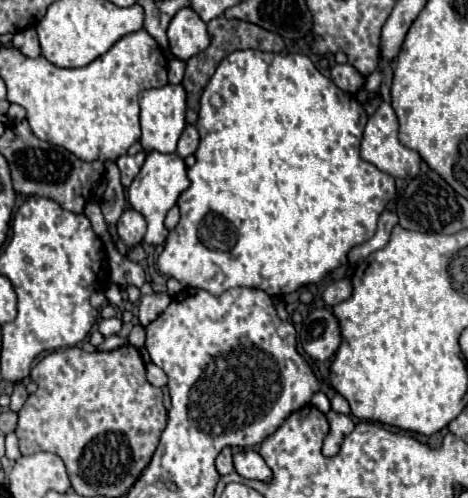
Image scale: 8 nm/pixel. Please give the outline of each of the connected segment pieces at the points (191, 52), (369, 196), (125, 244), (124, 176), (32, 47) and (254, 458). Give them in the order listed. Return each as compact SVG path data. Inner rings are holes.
M181 8L173 16L167 36L171 52L183 62L209 46L207 26L191 8Z
M239 50L227 56L219 68L215 70L215 76L209 80L203 96L201 96L201 110L199 110L199 134L201 134L201 144L195 152L195 166L189 168L187 176L191 180L191 186L179 196L179 208L181 208L181 220L179 224L169 232L165 250L161 252L157 260L157 268L163 274L169 274L177 278L183 286L195 286L203 288L209 294L223 294L229 288L245 286L245 288L259 288L267 292L269 296L285 296L301 286L307 284L317 284L325 278L325 274L337 270L341 264L347 262L347 254L351 248L365 244L377 230L377 220L385 206L395 198L395 180L387 174L381 172L377 166L361 160L359 156L359 144L363 136L363 128L367 124L367 114L363 112L363 106L347 92L335 88L329 78L325 78L315 64L311 62L309 56L303 54L271 54L271 52L261 52L261 50ZM213 92L219 92L225 100L223 108L215 110L209 104L209 96Z
M133 208L125 210L117 222L117 234L119 234L117 250L123 256L127 256L135 246L139 246L143 242L145 232L147 232L145 218L139 212L135 212Z
M139 152L139 154L135 154L135 156L121 156L121 158L117 160L117 166L119 166L119 170L121 170L121 182L123 182L125 188L131 186L131 182L133 182L135 176L139 174L143 162L145 162L145 152Z
M27 28L23 32L17 32L13 36L13 48L19 50L21 54L29 56L29 58L39 58L41 56L41 48L39 48L39 40L37 40L37 32L35 28Z
M241 450L233 456L233 464L235 464L235 472L241 474L243 478L251 478L251 480L261 480L261 482L271 482L273 480L273 472L271 468L265 464L265 460L255 452L255 450Z

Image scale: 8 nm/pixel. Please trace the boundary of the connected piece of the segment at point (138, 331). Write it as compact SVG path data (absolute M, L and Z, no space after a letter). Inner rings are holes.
M141 324L133 326L133 330L129 334L129 344L135 346L135 348L143 348L143 344L145 344L145 328Z

